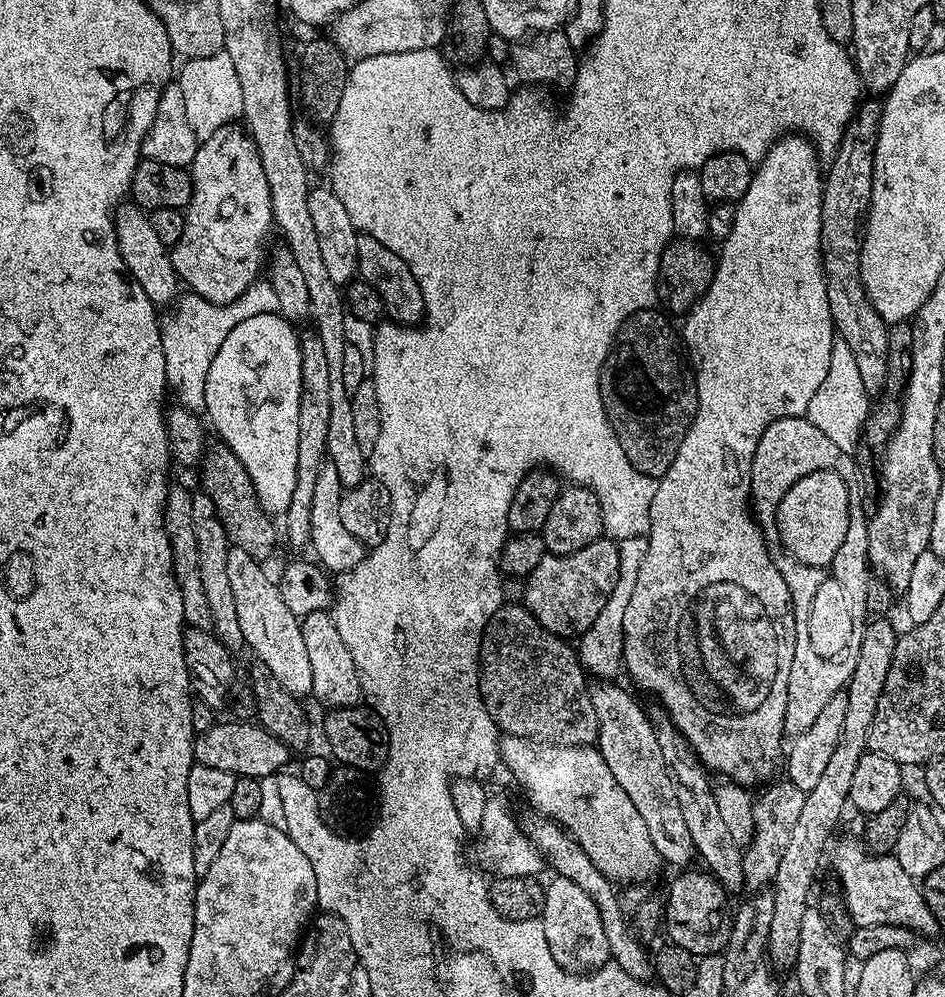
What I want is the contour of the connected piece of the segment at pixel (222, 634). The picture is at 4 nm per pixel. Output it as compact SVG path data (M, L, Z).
M203 490L192 492L192 505L190 514L194 514L194 538L198 541L198 570L202 570L202 590L206 590L206 602L210 605L210 616L212 626L210 631L222 642L222 646L228 648L229 652L239 653L239 648L245 647L242 626L238 626L238 606L234 606L234 593L230 591L230 578L226 575L226 558L228 557L228 535L224 529L224 523L220 521L220 515L216 513L214 502Z

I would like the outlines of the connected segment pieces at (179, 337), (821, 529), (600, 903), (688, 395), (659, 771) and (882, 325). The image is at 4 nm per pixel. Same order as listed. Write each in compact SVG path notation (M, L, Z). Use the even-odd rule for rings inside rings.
M257 279L241 296L232 304L212 304L206 298L195 294L181 295L175 301L172 313L163 317L160 333L162 334L162 354L166 354L166 378L171 395L176 395L175 403L181 408L200 414L206 406L206 374L210 374L210 362L214 362L214 354L222 346L226 334L238 326L238 322L246 322L246 318L254 318L254 314L274 314L279 312L278 294L274 294L274 286L270 286L267 279Z
M787 416L781 420L770 422L758 438L758 446L754 450L752 459L752 491L750 493L750 508L754 513L754 519L760 525L760 531L764 542L768 546L768 553L772 555L772 561L778 566L778 570L786 578L786 586L792 592L792 613L796 615L796 649L794 650L794 662L790 662L790 682L788 683L788 701L786 702L786 714L784 715L784 730L789 737L795 738L810 730L818 713L825 708L826 702L834 698L847 685L849 678L854 674L854 662L826 662L826 658L816 658L810 654L806 640L806 624L810 614L810 600L814 592L804 590L816 590L818 588L818 576L808 576L808 566L818 566L822 574L828 574L832 568L836 568L836 560L840 560L840 548L847 543L847 531L850 530L851 505L850 493L861 493L862 484L860 476L856 473L856 464L853 457L847 452L838 450L818 426L814 426L804 416ZM836 476L840 484L832 484Z
M539 814L531 815L519 817L520 831L526 834L526 838L538 850L545 865L549 869L553 868L551 871L555 875L570 878L570 882L575 882L581 890L586 890L586 894L590 894L594 906L598 906L598 918L602 918L602 930L606 930L606 942L610 942L611 963L622 966L622 970L626 970L626 974L630 974L635 980L647 981L653 975L653 961L650 959L650 952L649 954L647 952L649 949L640 942L627 916L622 912L617 885L604 877L602 870L598 870L598 866L590 862L586 850L582 850L582 846L577 844L555 820Z
M656 311L636 312L620 327L600 371L602 402L618 442L636 469L653 478L662 477L666 470L670 470L670 462L674 462L678 446L682 446L688 427L696 417L696 377L693 369L682 351L677 329L675 332L668 325L669 317L663 311Z
M600 682L597 683L595 687L591 689L592 694L592 705L594 710L598 714L598 734L600 735L598 741L598 747L602 758L606 762L606 766L610 766L610 774L614 774L614 782L618 782L618 786L622 790L626 790L626 798L630 798L630 802L634 802L634 810L638 810L638 814L642 814L642 822L646 822L646 830L650 830L650 842L654 842L654 850L658 850L661 861L665 865L668 864L684 864L680 866L688 866L691 860L694 860L696 856L696 847L694 842L690 838L690 829L686 826L685 820L682 818L682 806L678 806L678 794L676 793L676 783L672 781L671 771L666 766L666 758L662 758L662 746L658 746L658 738L656 737L657 725L655 723L651 724L648 721L648 716L644 713L644 708L627 692L624 688L619 688L616 682Z
M868 98L860 109L851 113L852 120L844 128L844 137L836 153L830 157L829 166L823 173L824 193L822 194L822 234L820 235L820 257L824 263L824 281L826 282L826 302L830 302L830 314L832 315L832 327L836 330L839 340L846 342L846 346L850 346L850 354L854 354L854 359L858 365L858 374L862 374L862 386L866 386L869 397L876 398L883 393L884 383L886 382L886 370L888 369L888 329L890 327L887 320L884 320L878 314L878 310L874 310L874 306L870 302L870 298L866 294L866 286L862 286L862 242L864 241L864 228L868 225L868 211L870 210L870 202L872 201L872 171L874 170L874 150L876 149L876 139L878 138L878 130L880 129L880 109L881 101L876 98Z

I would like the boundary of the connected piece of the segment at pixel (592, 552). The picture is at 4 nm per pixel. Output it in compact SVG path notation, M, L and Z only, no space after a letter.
M611 538L590 542L590 546L574 554L545 554L542 562L538 562L538 566L534 566L534 570L523 581L522 603L534 614L545 632L565 638L579 638L590 629L594 618L598 617L610 597L615 579L618 578L618 564L619 546Z

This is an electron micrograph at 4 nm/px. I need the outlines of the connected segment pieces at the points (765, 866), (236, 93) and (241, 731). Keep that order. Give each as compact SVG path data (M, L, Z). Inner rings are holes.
M772 782L763 789L761 796L755 797L752 809L754 810L754 834L743 849L744 855L744 883L752 890L760 890L767 882L776 879L776 864L780 855L786 850L786 842L790 842L790 834L794 826L798 826L798 817L802 814L804 792L798 786L781 782Z
M222 50L210 58L184 60L181 65L178 83L182 86L182 98L186 98L186 118L190 118L197 141L210 138L222 126L237 123L243 117L242 87L228 53Z
M216 722L212 728L199 733L192 741L192 755L195 763L202 766L214 766L214 770L226 770L233 776L255 776L257 778L275 777L285 767L290 750L274 734L256 722L236 722L240 724L222 724Z

